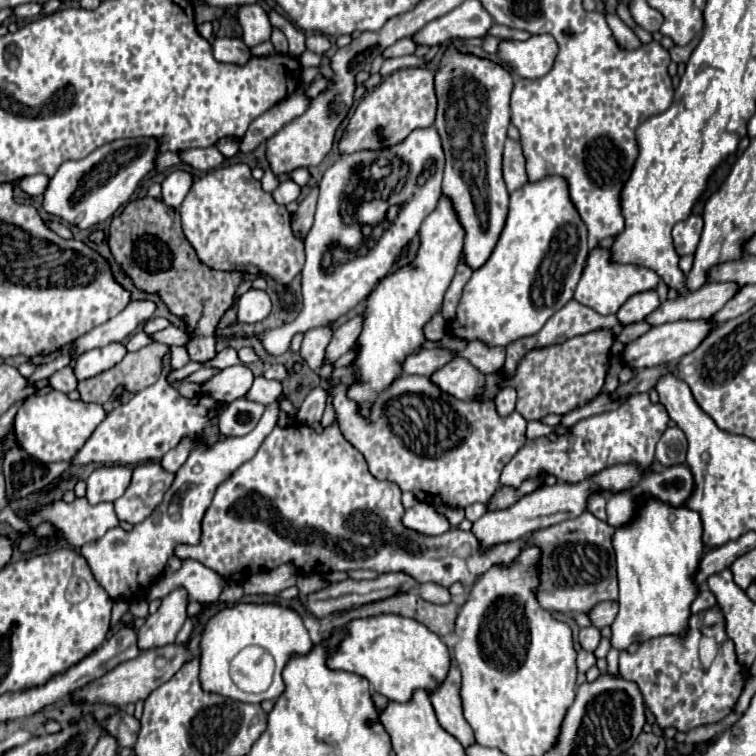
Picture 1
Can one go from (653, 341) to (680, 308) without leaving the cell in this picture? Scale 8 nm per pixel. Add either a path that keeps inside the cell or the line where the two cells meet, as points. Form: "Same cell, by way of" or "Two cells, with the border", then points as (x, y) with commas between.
Two cells, with the border (652, 326), (660, 326), (660, 324), (676, 322), (676, 320), (697, 320), (700, 318), (712, 317)

